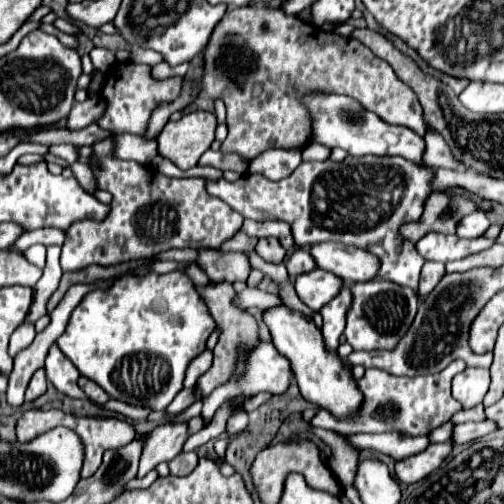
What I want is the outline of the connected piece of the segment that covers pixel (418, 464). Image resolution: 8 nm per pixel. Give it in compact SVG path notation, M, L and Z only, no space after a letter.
M453 441L429 445L423 453L417 453L403 461L397 461L395 475L401 483L417 483L423 477L427 477L431 471L435 471L451 451L453 451Z

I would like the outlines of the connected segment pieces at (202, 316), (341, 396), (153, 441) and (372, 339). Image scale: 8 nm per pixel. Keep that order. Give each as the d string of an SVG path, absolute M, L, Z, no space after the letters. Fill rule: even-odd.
M173 271L165 275L147 273L123 277L111 289L89 293L73 311L67 329L59 337L57 345L73 361L81 375L103 387L109 397L131 405L149 405L155 411L163 411L183 389L187 363L205 351L207 339L213 329L215 319L211 317L197 287L183 271Z
M281 305L265 313L265 323L271 329L273 343L279 349L279 353L289 357L301 395L309 403L321 409L327 409L337 419L349 419L351 415L359 413L359 409L363 407L363 393L357 387L351 367L347 367L341 361L337 351L331 351L323 345L321 331L315 327L313 319L303 317L303 313L295 313L293 309L287 309L285 305ZM331 385L337 385L337 387L331 389Z
M161 425L149 431L147 441L143 443L141 463L137 477L145 477L151 469L155 469L161 461L171 461L175 455L181 453L183 443L187 441L187 425Z
M367 281L363 285L351 285L353 291L353 305L351 305L351 315L347 315L347 327L345 327L345 339L347 343L355 349L355 351L373 351L373 349L395 349L399 345L399 341L403 339L403 335L409 331L417 309L419 309L419 295L417 291L409 289L409 287L401 287L395 285L391 281Z

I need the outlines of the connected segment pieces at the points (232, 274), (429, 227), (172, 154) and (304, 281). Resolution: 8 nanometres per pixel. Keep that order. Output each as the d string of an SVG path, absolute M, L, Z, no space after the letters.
M201 249L199 253L199 267L207 271L211 281L247 281L251 273L251 263L245 253L219 253L215 249Z
M431 193L427 199L425 199L425 205L423 205L423 215L419 217L419 221L411 221L411 223L405 223L399 227L399 233L417 243L423 235L431 233L431 231L437 231L437 233L455 233L455 225L459 225L461 217L465 217L467 213L473 213L477 207L475 203L471 201L471 197L467 195L447 195L447 193Z
M193 111L179 121L169 121L157 135L159 153L179 169L191 169L215 141L217 119L209 111Z
M313 269L295 277L295 291L299 299L313 311L319 311L327 301L331 301L335 293L339 293L341 285L343 281L339 277L323 269Z

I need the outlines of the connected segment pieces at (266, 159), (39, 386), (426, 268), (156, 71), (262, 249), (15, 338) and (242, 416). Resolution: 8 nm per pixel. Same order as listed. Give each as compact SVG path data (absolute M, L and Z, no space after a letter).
M269 149L267 153L261 153L259 157L255 157L255 161L251 161L247 173L251 175L259 173L271 181L279 181L291 175L295 167L299 167L299 163L301 163L301 149L293 149L293 151Z
M41 367L41 369L37 369L37 371L35 371L33 379L29 381L29 387L27 387L25 399L27 399L27 401L37 399L39 395L43 395L43 393L45 393L45 389L47 389L47 375L45 375L45 367Z
M427 261L421 269L421 277L419 277L419 295L427 297L427 293L431 293L435 289L435 285L443 279L445 275L445 265L443 263L435 263L435 261Z
M157 63L151 67L153 73L151 77L155 79L167 79L167 77L183 77L189 71L189 65L179 65L179 67L169 67L167 63Z
M273 237L269 239L259 239L255 245L255 251L269 263L281 263L285 257L285 249L279 245L279 241L275 241Z
M19 325L15 329L15 333L11 335L11 343L9 343L9 355L15 357L19 351L23 351L23 347L29 347L35 339L35 329L33 325Z
M246 411L235 412L228 420L226 431L233 435L243 431L248 425L248 413Z

